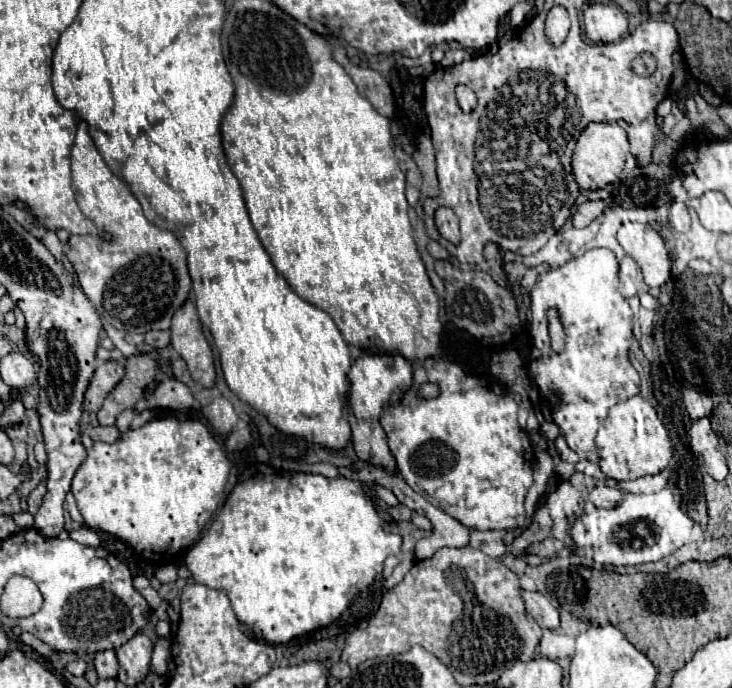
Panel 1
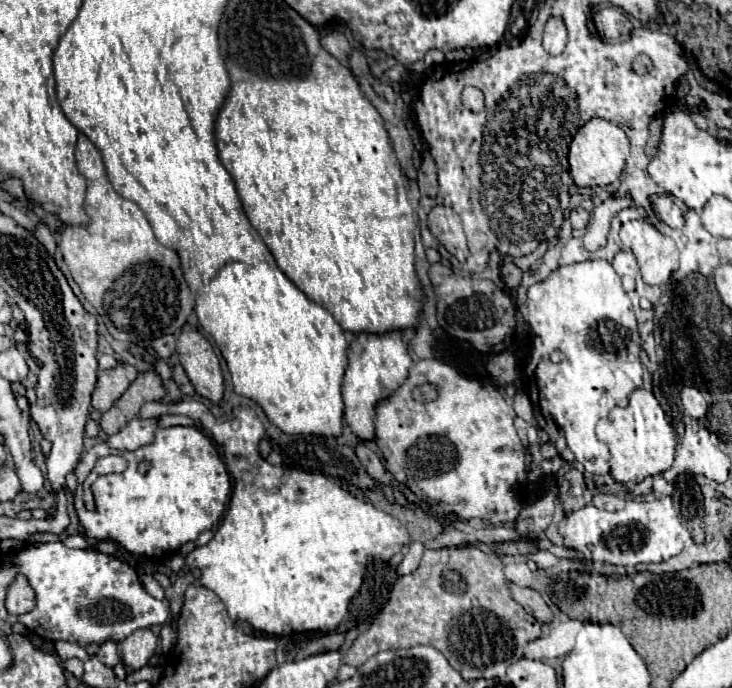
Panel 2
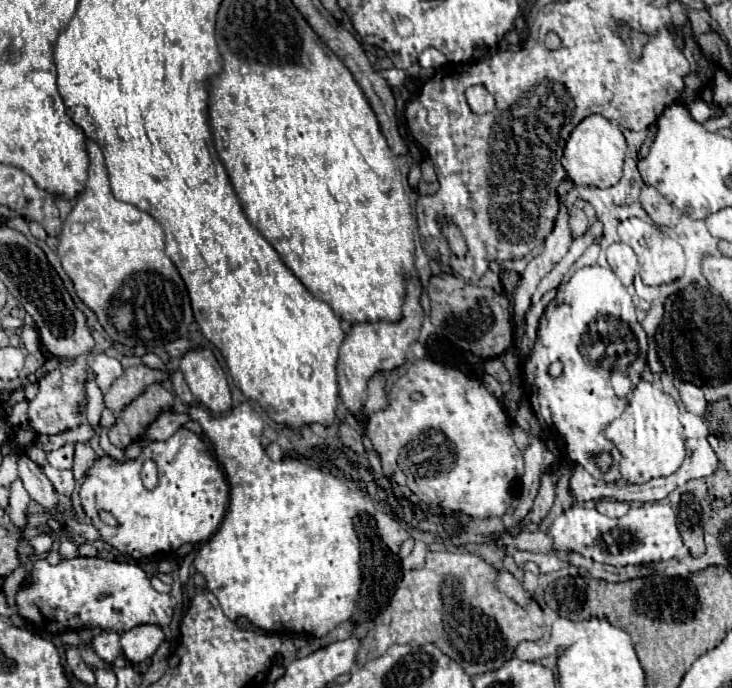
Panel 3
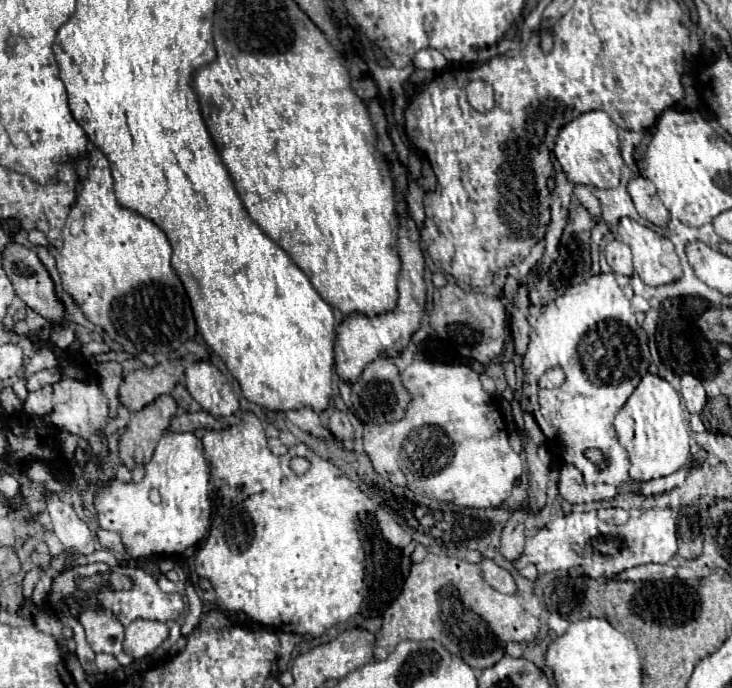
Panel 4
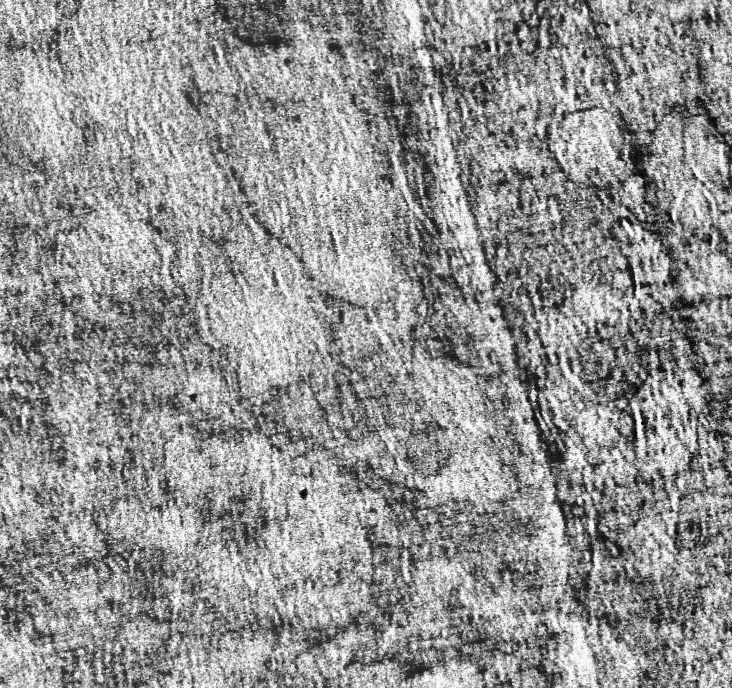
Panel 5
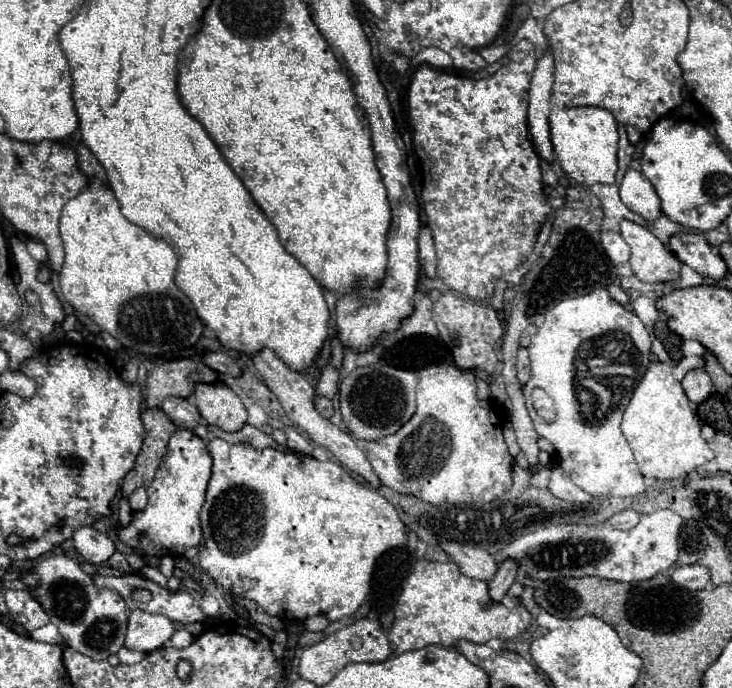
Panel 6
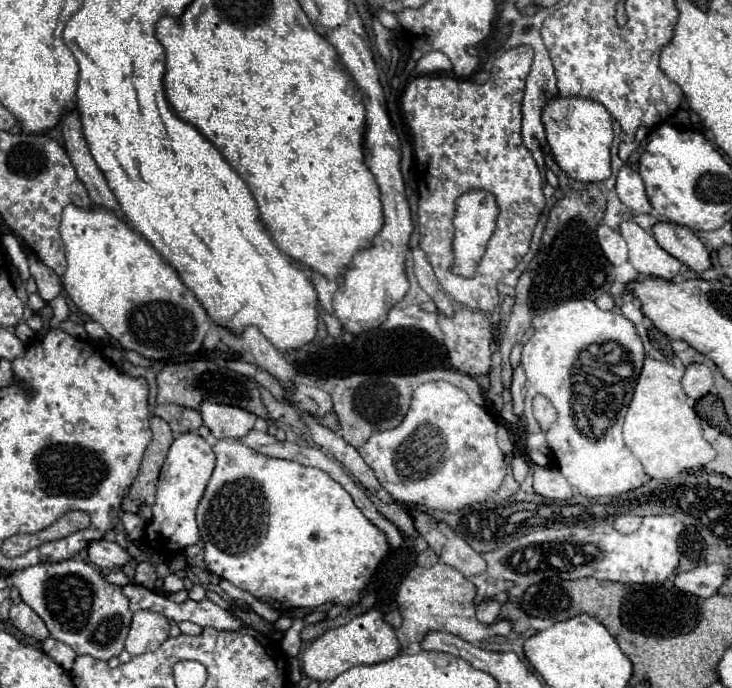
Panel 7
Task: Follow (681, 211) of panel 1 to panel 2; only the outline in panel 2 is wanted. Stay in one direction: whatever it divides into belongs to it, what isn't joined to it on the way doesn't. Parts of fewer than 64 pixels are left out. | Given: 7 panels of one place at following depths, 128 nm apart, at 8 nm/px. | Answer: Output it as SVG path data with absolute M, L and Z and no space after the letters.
M650 196L650 202L652 202L652 210L656 212L656 216L660 220L664 220L670 228L682 228L684 226L682 212L680 212L680 208L670 198Z

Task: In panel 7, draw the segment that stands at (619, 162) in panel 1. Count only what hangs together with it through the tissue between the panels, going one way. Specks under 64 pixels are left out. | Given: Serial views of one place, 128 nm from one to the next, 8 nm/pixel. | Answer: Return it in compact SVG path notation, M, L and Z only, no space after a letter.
M578 96L552 98L542 110L542 124L554 160L572 180L600 182L610 176L610 144L614 140L612 116L600 102Z

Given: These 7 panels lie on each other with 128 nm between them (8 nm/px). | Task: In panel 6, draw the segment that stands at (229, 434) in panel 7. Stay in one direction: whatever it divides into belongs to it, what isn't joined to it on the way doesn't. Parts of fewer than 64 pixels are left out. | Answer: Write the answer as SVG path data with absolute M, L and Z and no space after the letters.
M198 384L192 396L200 416L226 432L238 432L248 420L248 412L240 398L224 384Z

